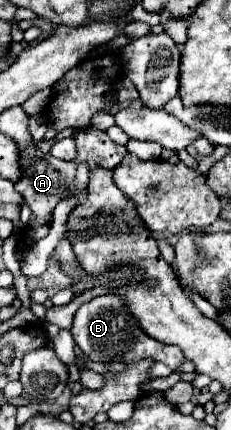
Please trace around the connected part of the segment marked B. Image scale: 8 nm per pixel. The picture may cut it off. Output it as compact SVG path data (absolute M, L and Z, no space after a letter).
M118 295L94 297L92 301L80 305L76 315L74 315L74 323L72 323L70 331L72 331L72 337L74 337L76 345L92 361L100 361L100 363L120 361L120 359L122 361L140 361L144 357L152 357L152 359L162 361L164 365L168 365L172 371L176 371L186 361L182 349L178 349L174 345L160 343L160 341L148 337L138 327L134 317L130 317L130 313L126 313L126 309L124 309Z

